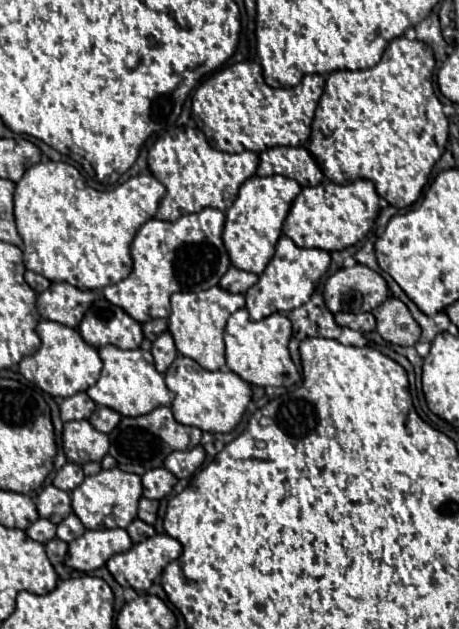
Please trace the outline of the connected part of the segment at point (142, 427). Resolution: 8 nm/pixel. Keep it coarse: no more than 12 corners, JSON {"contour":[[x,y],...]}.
{"contour":[[168,406],[122,418],[108,434],[120,464],[160,468],[200,444]]}

